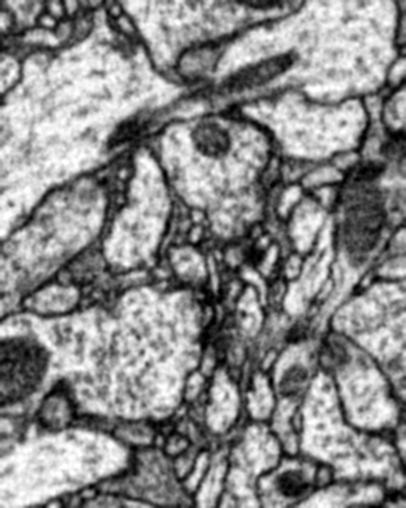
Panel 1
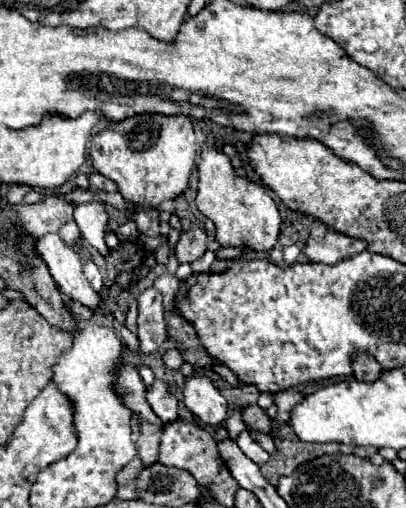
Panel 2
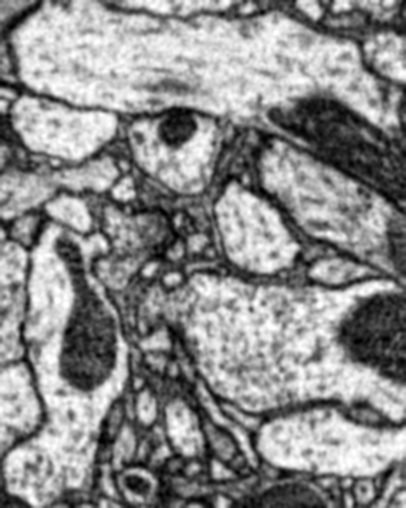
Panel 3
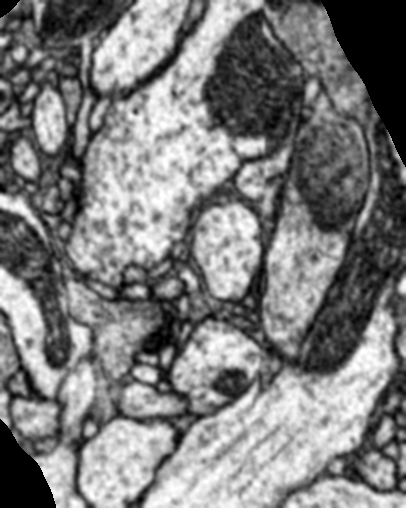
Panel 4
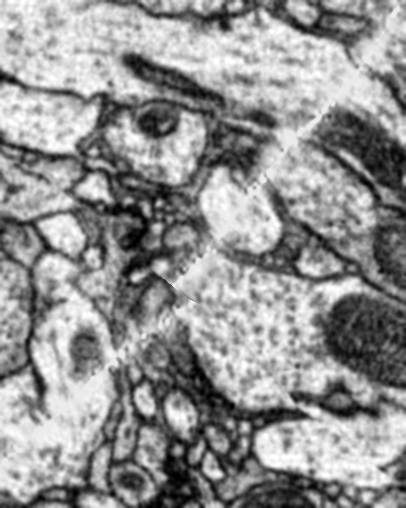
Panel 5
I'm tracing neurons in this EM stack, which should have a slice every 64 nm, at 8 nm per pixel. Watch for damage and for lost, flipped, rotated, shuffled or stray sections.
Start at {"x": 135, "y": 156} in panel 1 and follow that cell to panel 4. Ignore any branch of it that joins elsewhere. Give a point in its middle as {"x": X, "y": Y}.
{"x": 227, "y": 244}

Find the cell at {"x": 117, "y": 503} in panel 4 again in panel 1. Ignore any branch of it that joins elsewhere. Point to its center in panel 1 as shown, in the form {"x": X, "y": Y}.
{"x": 313, "y": 132}

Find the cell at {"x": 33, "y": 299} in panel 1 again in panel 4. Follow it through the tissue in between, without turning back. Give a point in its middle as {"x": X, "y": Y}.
{"x": 257, "y": 177}

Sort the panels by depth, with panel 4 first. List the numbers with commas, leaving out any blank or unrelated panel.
4, 3, 5, 2, 1

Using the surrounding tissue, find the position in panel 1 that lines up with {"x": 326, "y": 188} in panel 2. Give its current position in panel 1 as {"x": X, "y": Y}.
{"x": 50, "y": 238}

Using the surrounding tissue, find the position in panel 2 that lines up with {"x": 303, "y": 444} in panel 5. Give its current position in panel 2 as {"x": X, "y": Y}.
{"x": 330, "y": 415}

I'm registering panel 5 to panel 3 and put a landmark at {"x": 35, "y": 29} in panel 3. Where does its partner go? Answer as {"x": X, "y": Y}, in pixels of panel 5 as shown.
{"x": 20, "y": 5}

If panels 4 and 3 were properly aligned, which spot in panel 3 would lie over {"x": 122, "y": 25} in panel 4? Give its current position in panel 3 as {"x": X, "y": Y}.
{"x": 300, "y": 467}

